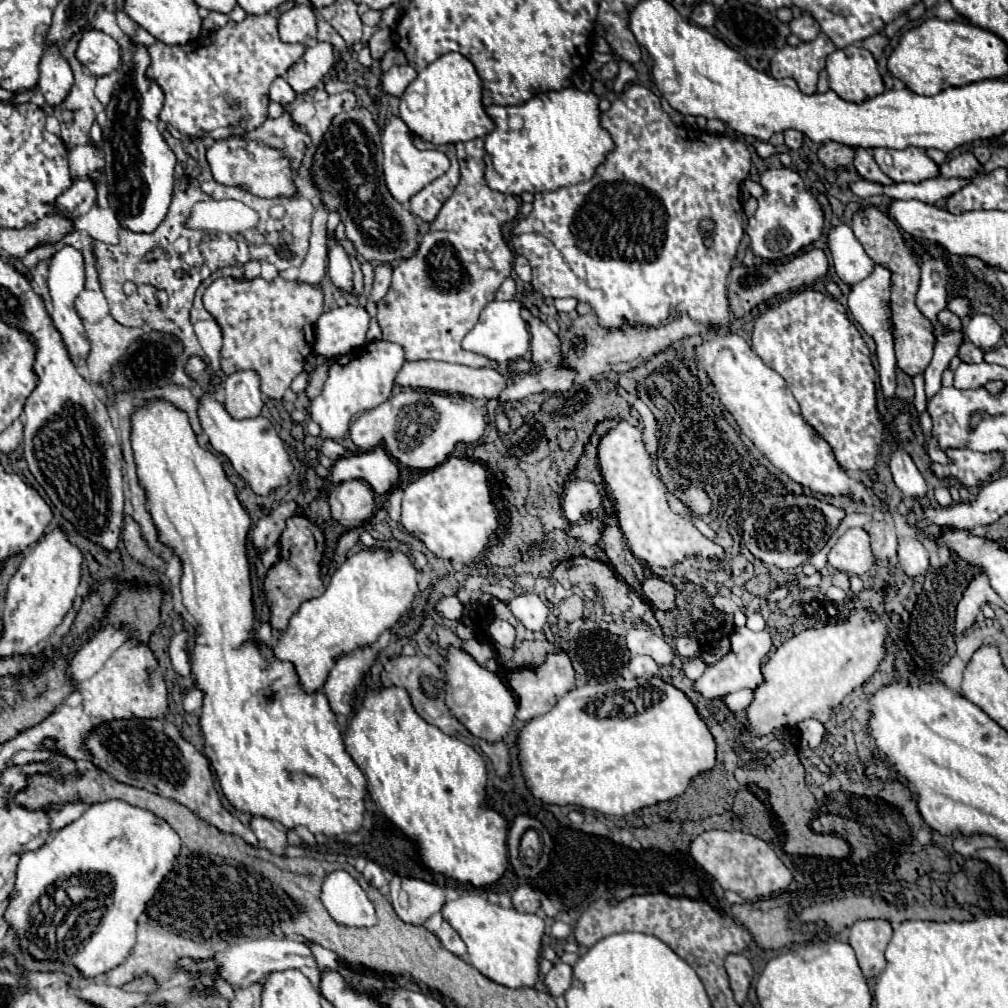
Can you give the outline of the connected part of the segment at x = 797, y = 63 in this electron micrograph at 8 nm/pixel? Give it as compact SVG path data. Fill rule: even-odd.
M824 33L812 41L802 41L798 47L784 45L770 61L770 75L776 79L792 77L802 93L814 95L818 73L834 49L836 45Z

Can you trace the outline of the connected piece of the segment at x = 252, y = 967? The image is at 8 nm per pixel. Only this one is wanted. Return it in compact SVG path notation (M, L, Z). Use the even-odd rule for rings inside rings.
M272 937L272 939L248 939L248 941L240 941L236 945L230 945L224 951L218 951L212 959L202 961L202 963L196 963L196 961L190 961L190 959L182 959L180 961L180 967L184 971L190 971L190 973L218 969L220 977L224 977L230 985L244 987L244 985L252 985L256 981L262 981L264 975L274 973L274 971L302 969L302 967L318 967L318 963L316 963L314 953L310 951L310 947L304 941L286 939L286 937L284 939Z

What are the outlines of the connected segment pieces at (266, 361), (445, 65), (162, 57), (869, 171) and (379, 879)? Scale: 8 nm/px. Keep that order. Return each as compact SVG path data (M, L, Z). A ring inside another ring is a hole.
M280 275L272 281L262 277L234 279L220 277L204 293L204 307L222 329L224 345L220 365L226 375L240 369L254 369L262 379L262 391L280 401L314 349L314 323L324 313L320 285L286 281Z
M446 53L418 71L418 77L400 97L400 119L416 137L434 145L486 137L494 129L482 105L482 81L474 65L460 53Z
M264 13L264 15L248 15L244 21L236 23L236 21L228 21L222 29L218 29L208 41L200 43L200 41L190 41L190 43L184 43L184 45L166 45L162 41L154 41L152 45L148 45L148 55L150 55L150 65L146 69L146 79L148 81L154 81L160 85L160 89L164 91L164 107L160 111L160 121L166 123L166 129L170 131L172 137L176 139L202 139L202 137L210 137L214 141L220 141L220 139L230 139L230 137L240 137L240 135L246 135L254 129L258 129L266 119L268 119L268 91L270 91L270 85L276 77L284 77L286 71L304 55L306 51L306 45L290 45L290 43L282 43L280 37L278 37L278 17L272 15L272 13Z
M854 149L854 161L852 161L854 169L860 173L862 179L866 181L874 181L880 185L892 185L894 181L888 179L876 165L876 161L870 157L870 153L866 149Z
M368 861L366 863L366 869L362 871L362 875L366 877L366 881L370 883L370 885L374 885L374 887L382 887L382 885L386 885L388 881L384 879L384 873L382 873L382 867L380 865L376 865L374 861Z

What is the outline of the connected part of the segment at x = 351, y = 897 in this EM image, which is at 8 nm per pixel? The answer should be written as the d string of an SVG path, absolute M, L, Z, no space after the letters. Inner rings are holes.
M334 871L324 881L322 903L330 917L348 927L374 927L378 923L372 901L354 877L346 871Z

